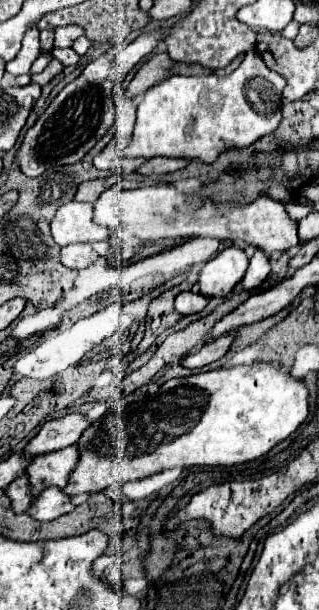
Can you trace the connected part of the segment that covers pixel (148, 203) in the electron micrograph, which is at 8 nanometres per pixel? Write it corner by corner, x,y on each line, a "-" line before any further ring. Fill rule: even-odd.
114,184
96,198
92,220
116,234
132,234
138,236
140,240
210,236
232,242
242,240
268,254
286,252
292,246
300,244
298,224
288,216
284,204
270,196
260,196
248,206
236,206
236,204
214,204
210,200
186,196
184,192
178,192
166,184
134,188
134,190
124,190
122,184

